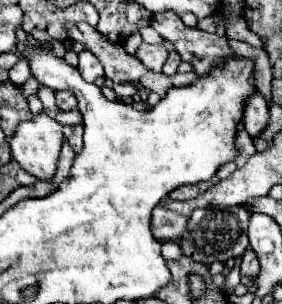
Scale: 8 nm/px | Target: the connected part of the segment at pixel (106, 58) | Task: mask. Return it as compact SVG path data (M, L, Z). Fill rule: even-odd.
M68 23L66 29L70 31L70 37L74 41L82 41L102 61L106 77L112 83L140 85L140 77L146 75L148 69L140 59L136 59L134 55L128 55L122 49L122 45L110 43L88 23Z

